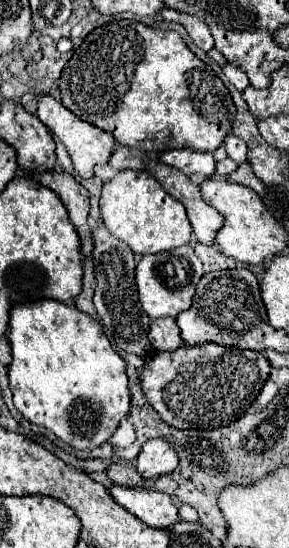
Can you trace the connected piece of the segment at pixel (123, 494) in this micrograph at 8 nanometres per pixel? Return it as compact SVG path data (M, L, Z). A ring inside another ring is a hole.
M116 484L110 488L110 492L122 508L126 508L150 528L168 528L180 522L178 506L164 492L146 488L124 488Z

